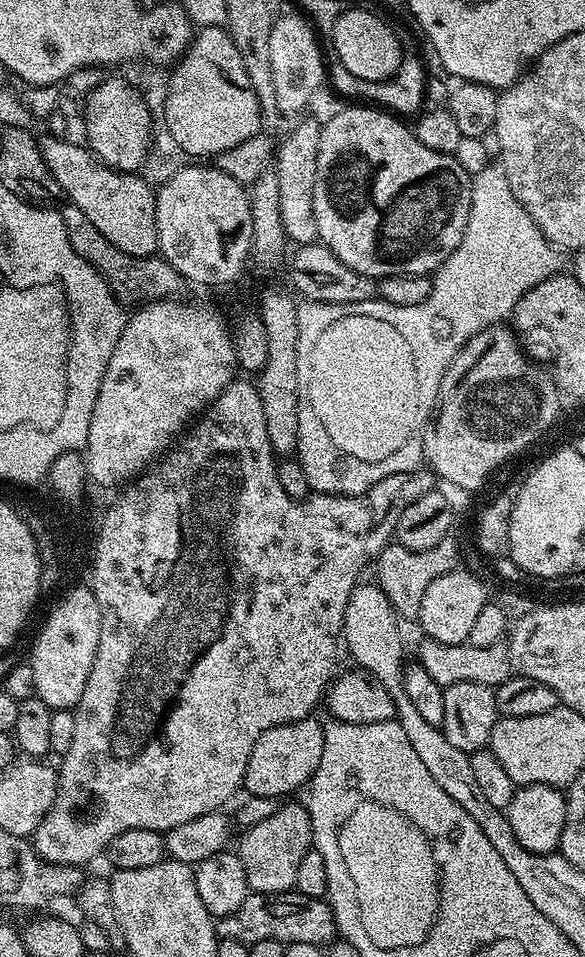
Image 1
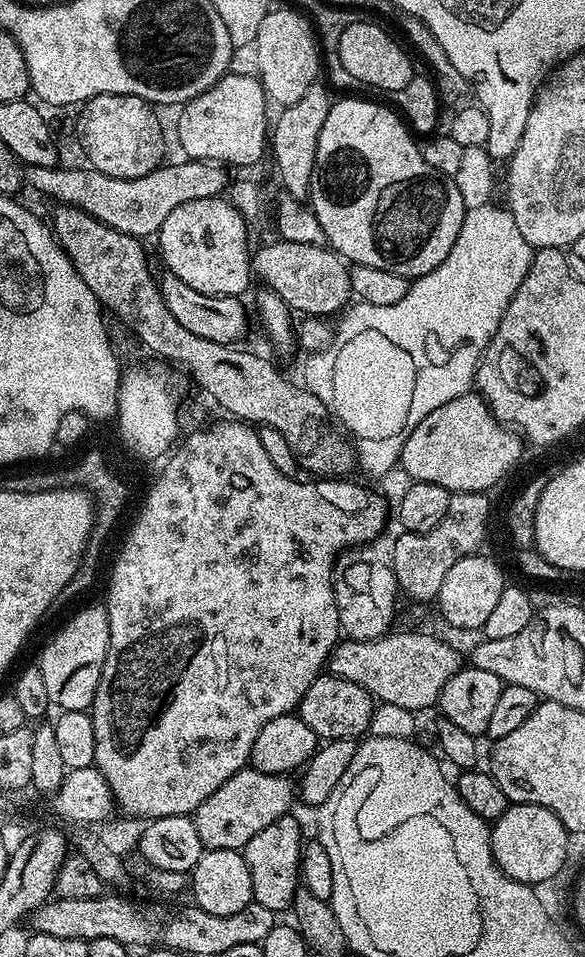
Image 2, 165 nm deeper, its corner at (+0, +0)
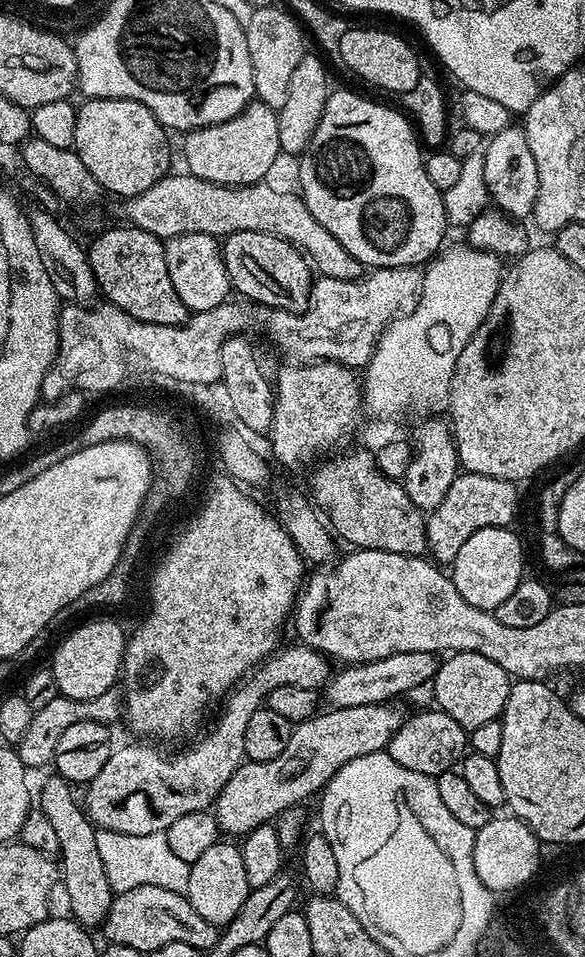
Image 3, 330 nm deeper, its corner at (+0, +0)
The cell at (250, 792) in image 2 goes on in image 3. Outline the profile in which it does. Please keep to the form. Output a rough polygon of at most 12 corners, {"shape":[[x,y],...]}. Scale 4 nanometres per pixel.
{"shape":[[391,703],[320,710],[270,762],[241,764],[216,795],[221,833],[243,838],[354,758],[383,752]]}

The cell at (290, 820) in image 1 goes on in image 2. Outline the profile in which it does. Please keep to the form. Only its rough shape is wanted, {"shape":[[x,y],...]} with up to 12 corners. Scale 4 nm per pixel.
{"shape":[[289,814],[243,846],[253,901],[287,913],[306,836]]}

